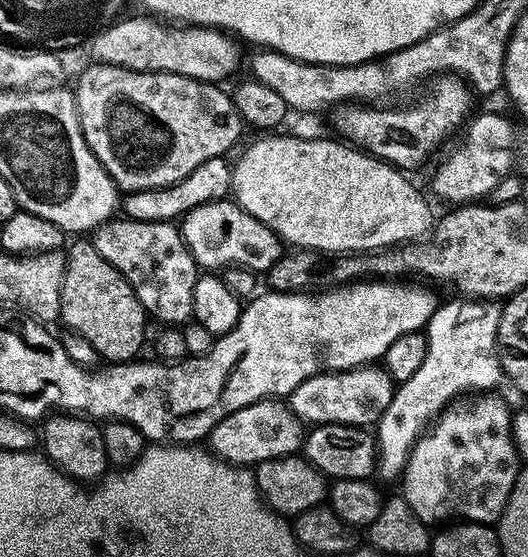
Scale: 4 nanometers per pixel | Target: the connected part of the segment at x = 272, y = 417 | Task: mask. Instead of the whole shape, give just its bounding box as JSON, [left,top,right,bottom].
[207,398,307,467]

